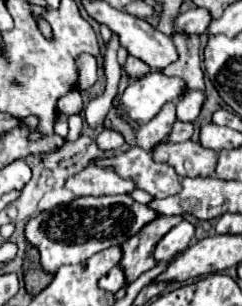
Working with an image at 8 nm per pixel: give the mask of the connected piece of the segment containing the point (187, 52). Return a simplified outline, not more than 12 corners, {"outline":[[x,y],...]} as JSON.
{"outline":[[199,36],[173,38],[179,58],[163,72],[205,92]]}

